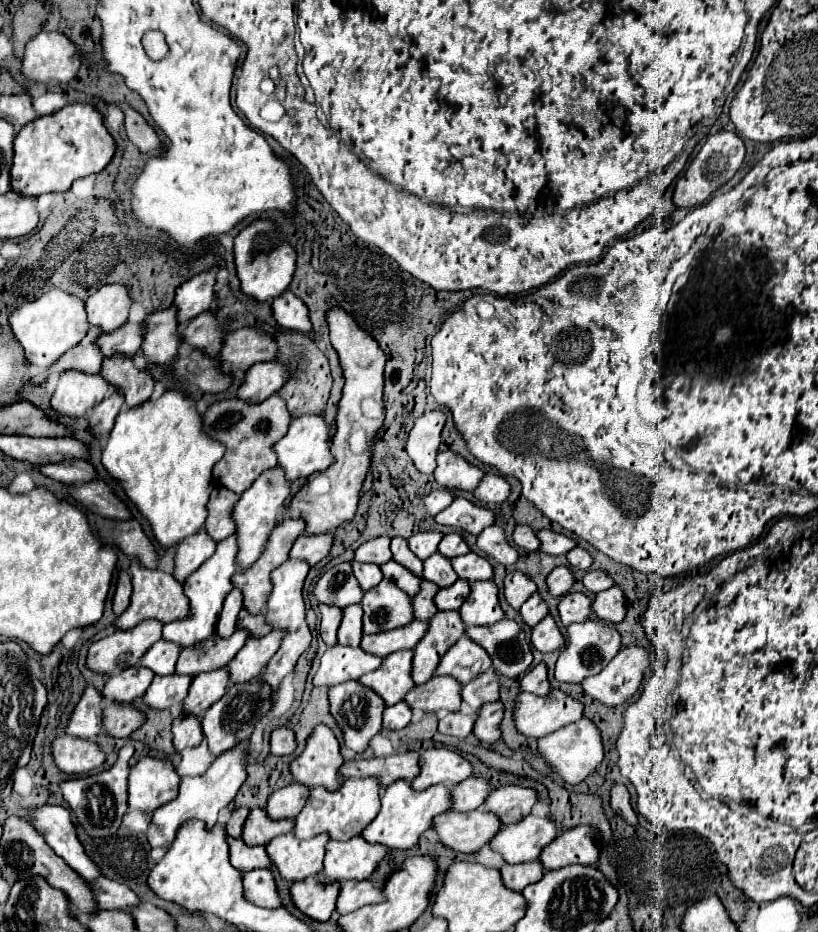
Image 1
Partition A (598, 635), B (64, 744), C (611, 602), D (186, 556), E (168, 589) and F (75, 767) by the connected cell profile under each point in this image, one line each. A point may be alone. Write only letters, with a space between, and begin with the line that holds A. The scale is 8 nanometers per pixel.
A
B F
C
D
E

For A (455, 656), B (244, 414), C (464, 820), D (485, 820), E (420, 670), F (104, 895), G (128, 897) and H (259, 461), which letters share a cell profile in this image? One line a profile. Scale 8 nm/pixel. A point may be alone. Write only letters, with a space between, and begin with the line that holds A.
A
B H
C D
E
F G

